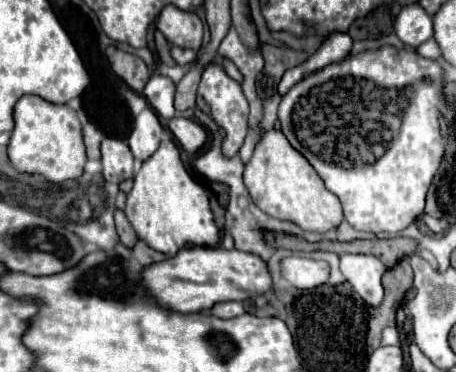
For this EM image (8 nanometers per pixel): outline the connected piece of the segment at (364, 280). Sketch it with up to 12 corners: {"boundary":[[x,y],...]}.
{"boundary":[[340,255],[346,281],[368,305],[384,297],[374,255]]}

